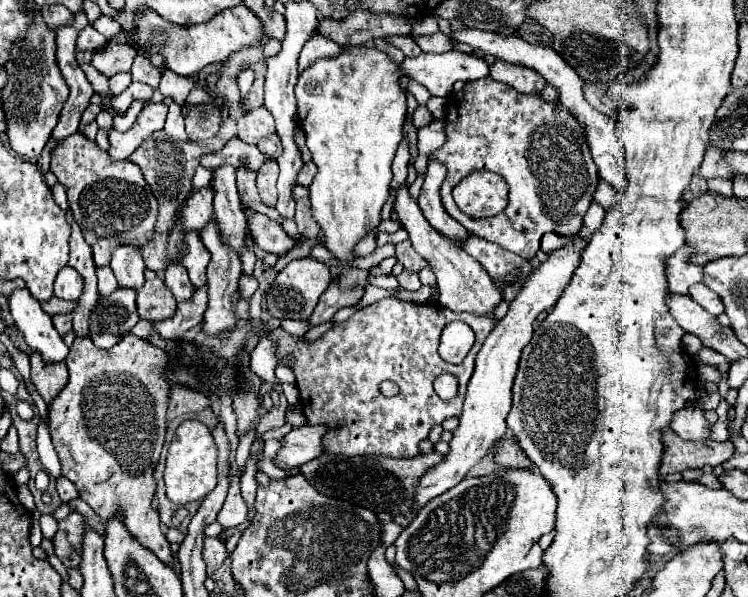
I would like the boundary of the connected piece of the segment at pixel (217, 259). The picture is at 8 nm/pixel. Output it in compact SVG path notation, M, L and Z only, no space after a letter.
M210 221L202 231L200 231L200 237L206 245L206 249L210 251L212 259L210 259L210 265L208 265L208 309L204 313L204 323L202 323L202 331L210 337L214 335L226 335L230 333L234 327L236 327L236 321L238 319L248 319L250 313L250 307L248 307L248 299L242 297L242 301L238 303L232 303L230 301L230 293L238 291L238 277L242 275L240 273L240 261L238 261L238 255L224 243L222 239L222 233L218 231L218 225L216 221Z

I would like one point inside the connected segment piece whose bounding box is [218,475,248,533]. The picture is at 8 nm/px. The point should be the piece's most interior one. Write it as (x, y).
(234, 513)

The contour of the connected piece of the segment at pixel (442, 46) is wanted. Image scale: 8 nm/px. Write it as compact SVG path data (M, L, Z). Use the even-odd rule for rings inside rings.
M434 33L434 35L418 35L416 43L424 53L446 53L452 49L450 39L444 33Z

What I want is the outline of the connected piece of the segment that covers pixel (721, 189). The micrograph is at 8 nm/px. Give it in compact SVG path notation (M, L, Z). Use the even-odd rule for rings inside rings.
M712 178L707 180L708 188L726 197L732 196L732 181L730 179Z

